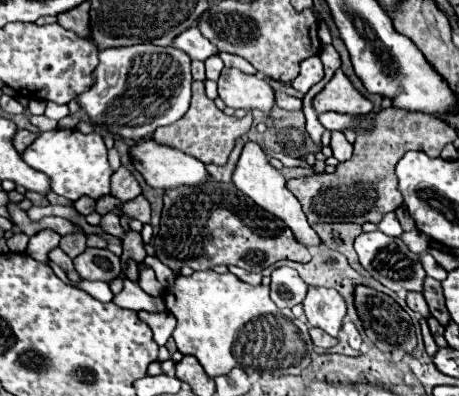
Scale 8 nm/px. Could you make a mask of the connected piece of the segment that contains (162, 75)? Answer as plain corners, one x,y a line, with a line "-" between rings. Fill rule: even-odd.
137,44
127,48
107,48
99,52
99,66
95,70
97,82
93,88
89,88
85,94
81,94
77,100
81,108
89,114
91,122
99,130
107,130
111,134
117,134
125,140
141,140
151,136
159,126
169,126
177,122
187,110
191,100
191,58
173,46
161,48
153,44

